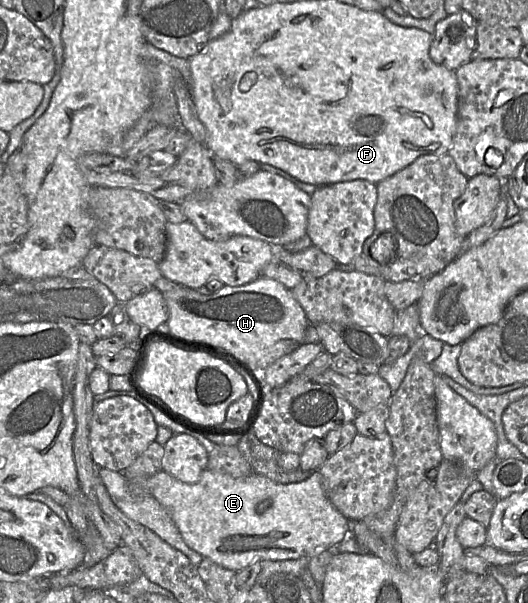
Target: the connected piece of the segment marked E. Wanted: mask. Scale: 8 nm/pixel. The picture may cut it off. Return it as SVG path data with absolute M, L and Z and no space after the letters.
M205 469L195 483L183 483L163 470L148 479L136 478L131 486L143 488L168 510L184 542L194 551L218 565L238 572L255 561L310 559L316 553L335 549L349 536L350 520L326 496L320 472L314 471L301 482L278 484L269 478L250 474L235 478Z

